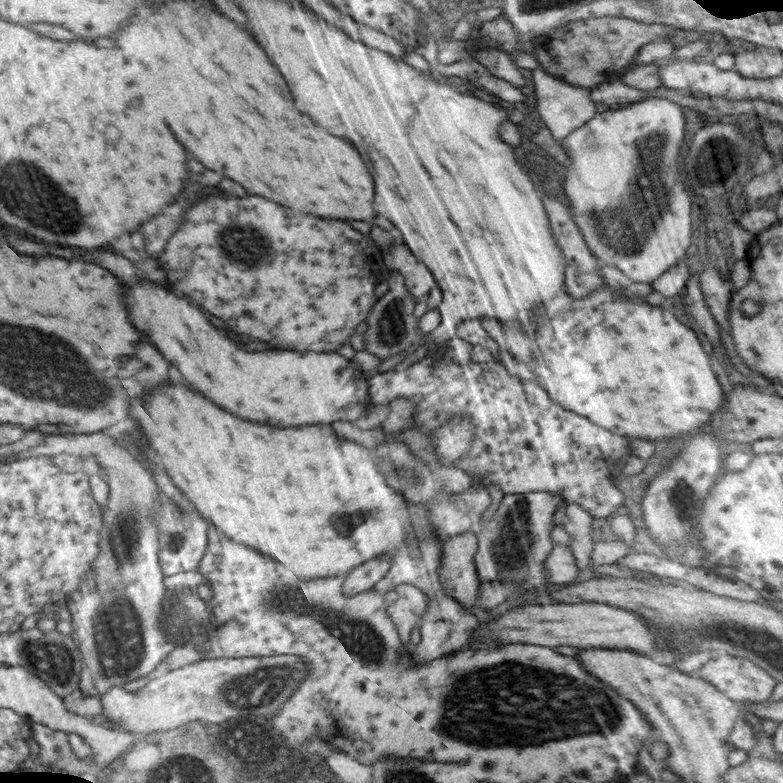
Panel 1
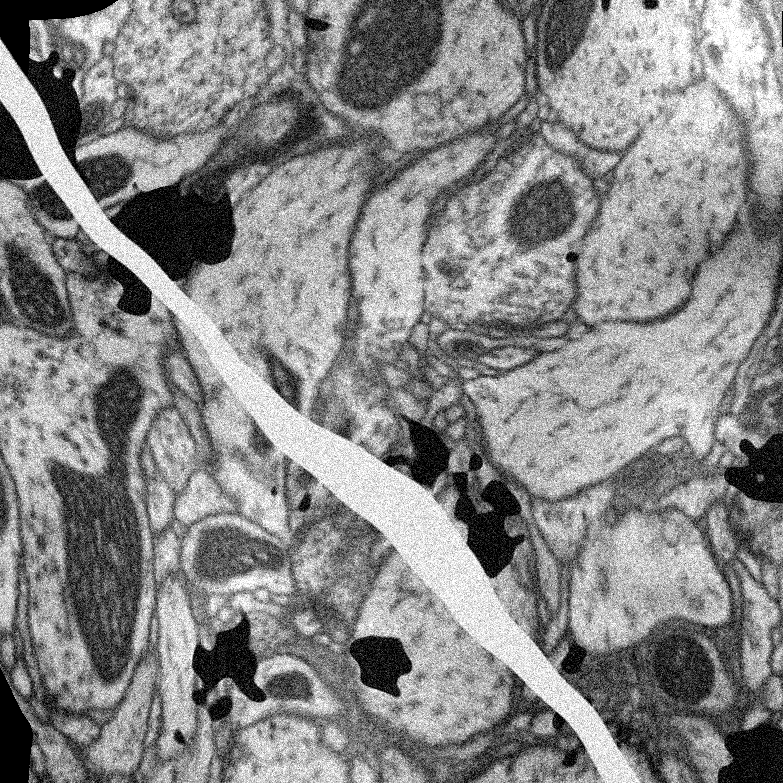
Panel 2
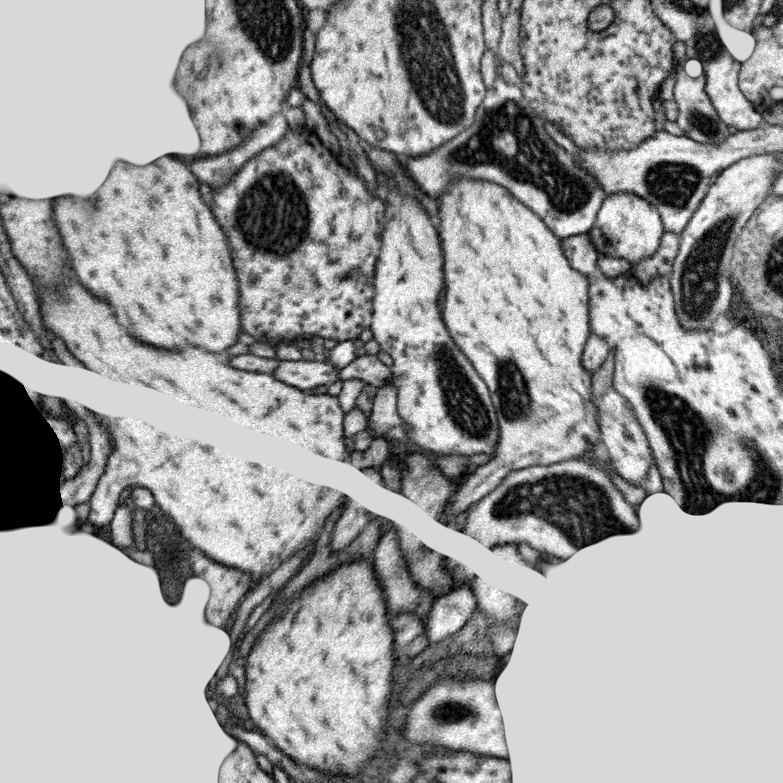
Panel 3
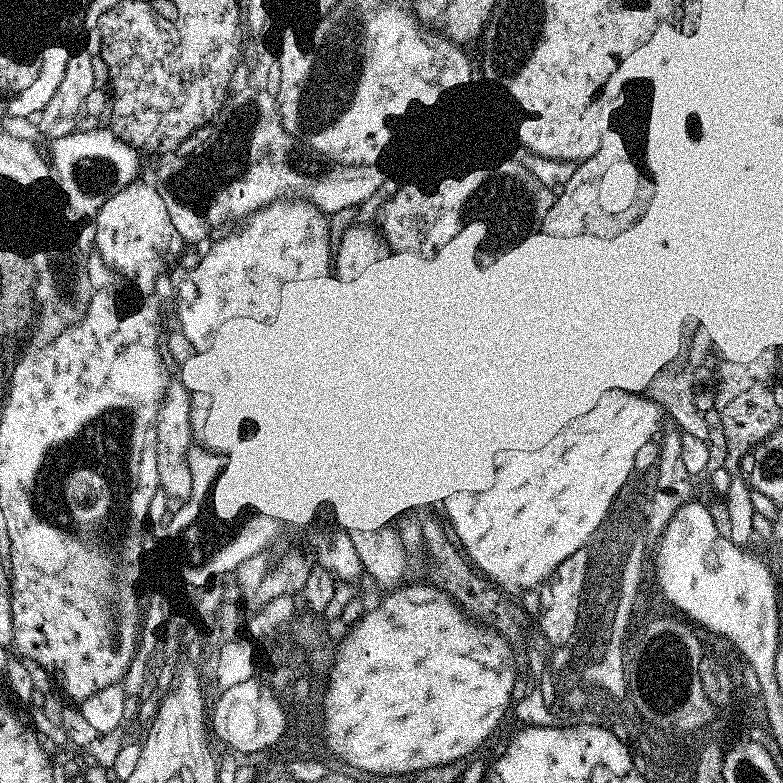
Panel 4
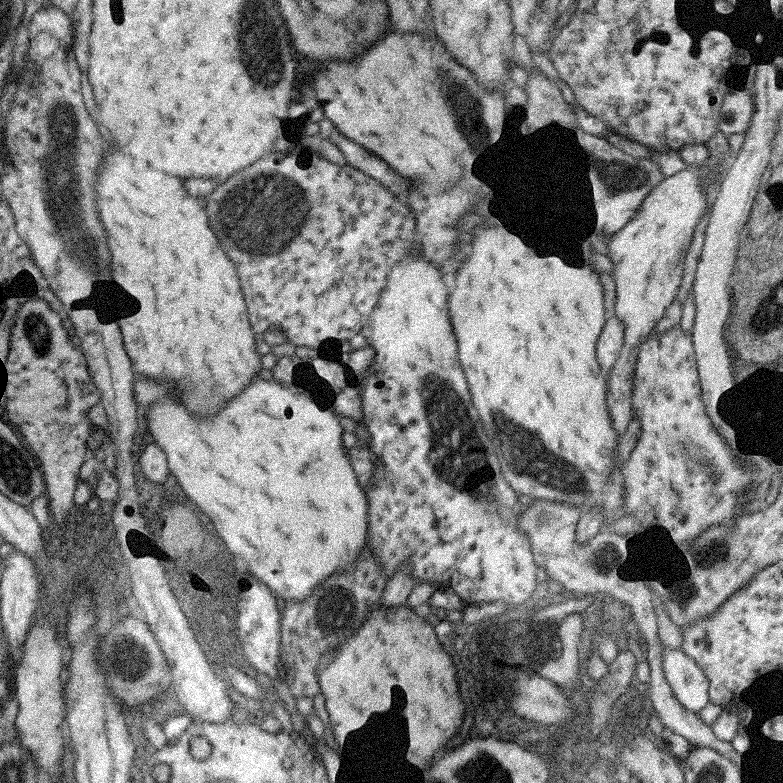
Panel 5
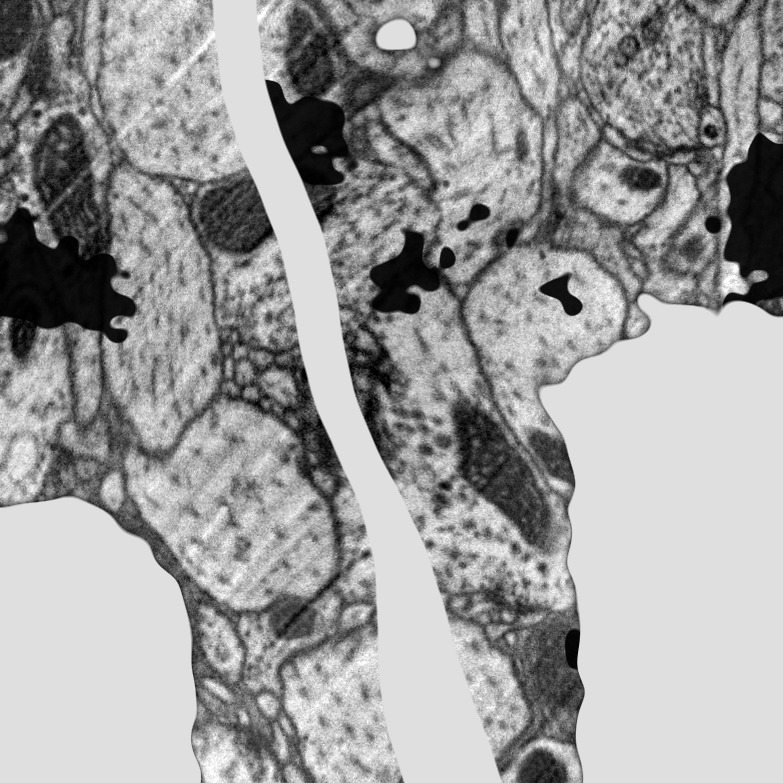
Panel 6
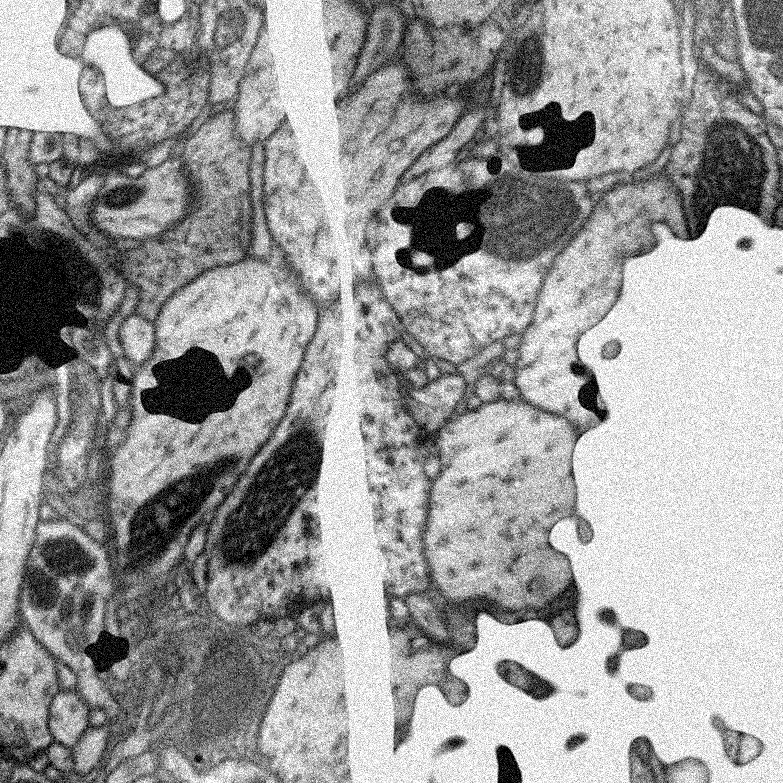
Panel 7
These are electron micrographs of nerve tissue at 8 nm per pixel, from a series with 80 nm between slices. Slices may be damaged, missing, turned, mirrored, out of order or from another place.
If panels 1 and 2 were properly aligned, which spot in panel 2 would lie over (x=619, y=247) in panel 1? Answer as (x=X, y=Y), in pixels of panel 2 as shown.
(x=590, y=562)

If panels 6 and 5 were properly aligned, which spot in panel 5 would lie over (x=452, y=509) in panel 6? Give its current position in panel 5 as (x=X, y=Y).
(x=417, y=498)

